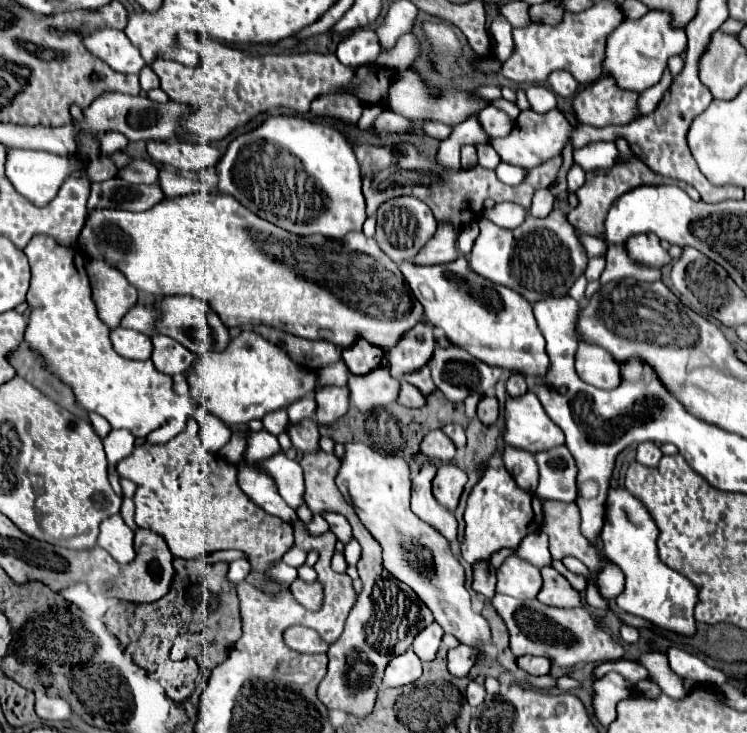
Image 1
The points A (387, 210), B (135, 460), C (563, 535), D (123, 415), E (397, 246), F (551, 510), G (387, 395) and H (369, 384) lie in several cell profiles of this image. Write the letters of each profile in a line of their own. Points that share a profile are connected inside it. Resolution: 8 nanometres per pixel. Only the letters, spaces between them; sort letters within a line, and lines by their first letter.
A E
B
C F
D
G H

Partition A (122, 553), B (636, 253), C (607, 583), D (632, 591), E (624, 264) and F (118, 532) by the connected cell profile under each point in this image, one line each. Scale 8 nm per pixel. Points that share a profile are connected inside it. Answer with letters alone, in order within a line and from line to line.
A F
B
C
D
E

